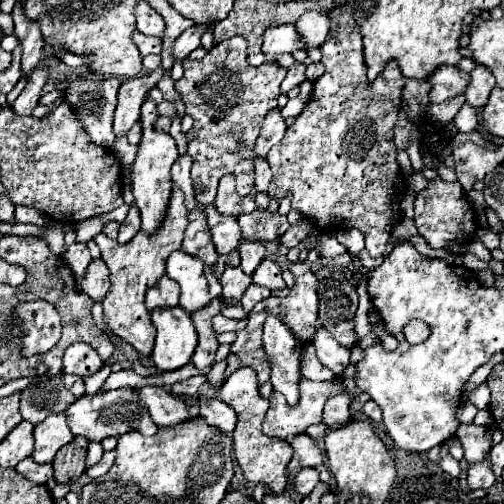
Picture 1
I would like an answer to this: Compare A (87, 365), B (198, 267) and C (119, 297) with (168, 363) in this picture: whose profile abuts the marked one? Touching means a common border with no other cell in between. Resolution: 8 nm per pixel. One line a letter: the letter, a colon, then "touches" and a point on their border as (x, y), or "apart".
A: apart
B: touches (183, 308)
C: touches (155, 332)

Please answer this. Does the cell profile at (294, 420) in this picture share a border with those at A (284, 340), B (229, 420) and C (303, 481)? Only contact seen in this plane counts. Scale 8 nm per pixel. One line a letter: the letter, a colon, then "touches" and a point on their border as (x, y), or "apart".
A: touches (285, 397)
B: apart
C: apart

